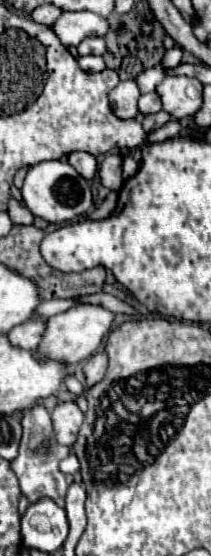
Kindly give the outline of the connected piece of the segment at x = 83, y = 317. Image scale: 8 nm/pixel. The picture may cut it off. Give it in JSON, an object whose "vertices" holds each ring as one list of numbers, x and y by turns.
{"vertices":[[77,303,77,307,71,307,63,313,49,317,47,331,45,331,45,335,39,343,37,355,59,359,59,361,65,361,65,363,71,363,71,365,79,363,83,359,89,359,95,353,95,349,101,345,103,337,109,333,113,319,115,319,115,313,111,313,109,309,105,309,101,305]]}

